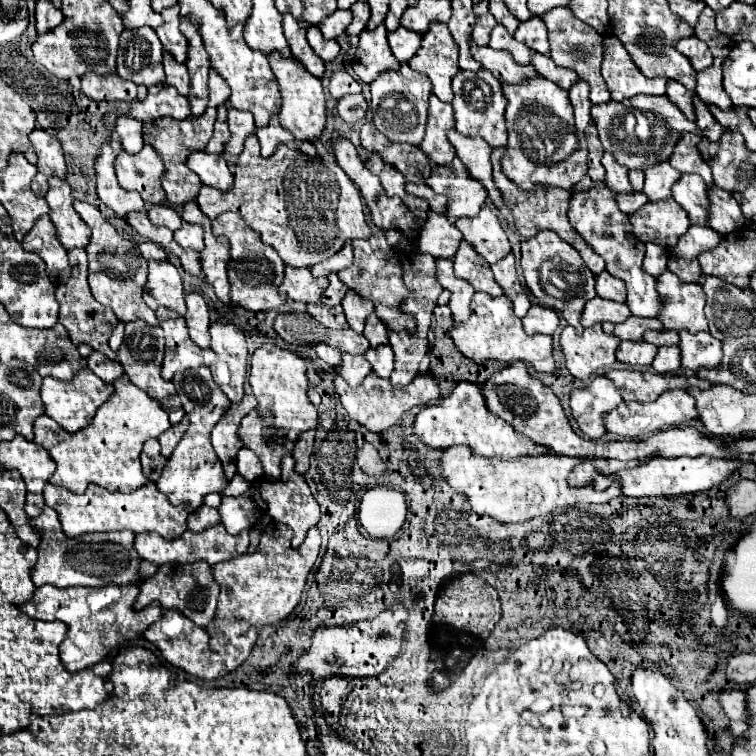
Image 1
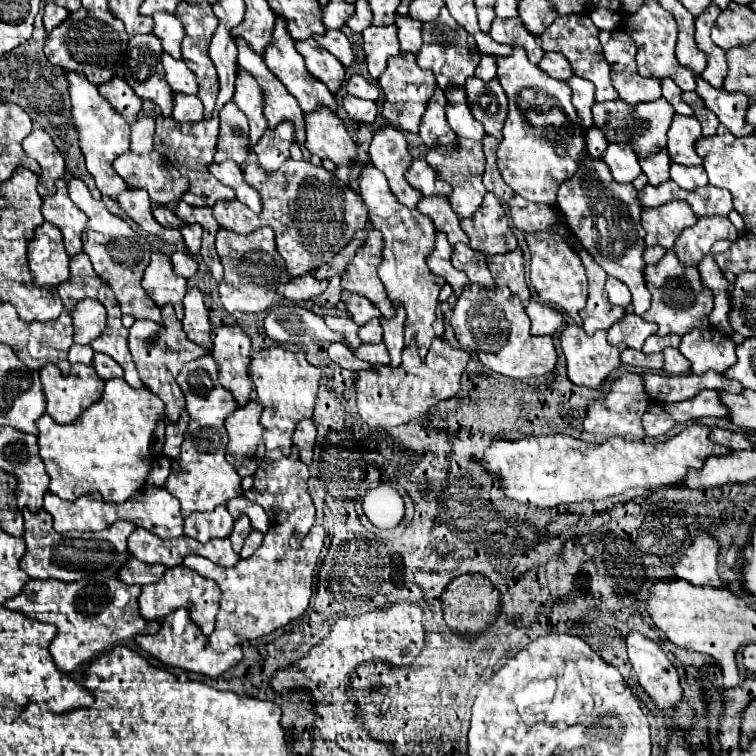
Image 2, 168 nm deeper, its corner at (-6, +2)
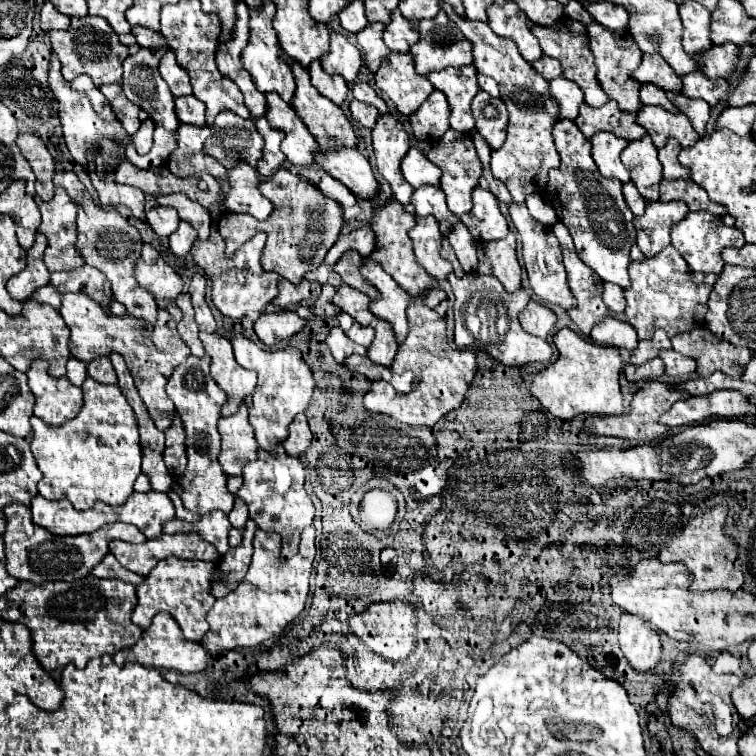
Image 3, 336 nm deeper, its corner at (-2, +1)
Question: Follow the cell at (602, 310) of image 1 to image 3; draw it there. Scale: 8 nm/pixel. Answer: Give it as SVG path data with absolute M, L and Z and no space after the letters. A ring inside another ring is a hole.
M558 221L554 225L554 233L556 233L562 253L564 253L564 267L568 271L570 291L578 301L578 305L574 309L570 309L568 315L578 325L578 329L584 335L588 335L592 331L592 327L610 313L602 301L604 281L580 261L580 257L576 255L572 237L570 237L568 229L564 227L564 223Z

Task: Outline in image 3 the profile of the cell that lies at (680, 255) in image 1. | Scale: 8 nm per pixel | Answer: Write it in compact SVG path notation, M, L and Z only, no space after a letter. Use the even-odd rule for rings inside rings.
M708 211L688 213L684 221L676 223L676 227L672 227L670 237L672 237L672 245L686 259L690 269L702 271L702 273L720 273L722 267L724 267L724 261L722 261L722 255L720 255L722 249L724 247L742 247L746 243L744 235L740 235L740 231L736 227L724 225L722 217L712 215Z

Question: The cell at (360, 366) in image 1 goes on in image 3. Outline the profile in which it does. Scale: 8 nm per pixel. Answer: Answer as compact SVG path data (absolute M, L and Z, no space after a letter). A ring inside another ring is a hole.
M376 319L374 331L376 331L376 337L374 337L372 345L368 347L368 357L378 365L390 367L400 345L396 343L396 337L392 335L392 327L388 327L388 323L384 323L384 319Z

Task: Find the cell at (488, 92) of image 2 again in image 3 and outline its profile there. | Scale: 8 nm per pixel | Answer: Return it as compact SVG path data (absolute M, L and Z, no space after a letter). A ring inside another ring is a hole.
M480 91L472 101L472 113L476 119L476 129L490 143L490 149L498 149L506 139L508 111L502 99L490 97L486 91Z

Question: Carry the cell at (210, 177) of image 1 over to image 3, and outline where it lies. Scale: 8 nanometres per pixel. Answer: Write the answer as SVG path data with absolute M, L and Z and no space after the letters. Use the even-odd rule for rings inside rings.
M236 163L228 171L232 189L226 195L226 211L230 213L248 213L258 221L264 221L272 213L272 203L260 193L260 179L256 169L248 163Z

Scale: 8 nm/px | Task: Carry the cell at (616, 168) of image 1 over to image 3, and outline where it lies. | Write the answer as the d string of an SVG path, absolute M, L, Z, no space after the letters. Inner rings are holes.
M596 133L592 135L590 143L592 143L592 159L598 165L600 173L604 177L614 177L622 183L628 183L630 175L620 161L620 153L628 145L628 141L612 133Z

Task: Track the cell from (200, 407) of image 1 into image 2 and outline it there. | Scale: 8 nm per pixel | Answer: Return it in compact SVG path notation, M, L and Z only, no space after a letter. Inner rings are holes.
M208 354L194 362L188 362L176 378L186 398L186 410L190 414L190 424L184 434L182 452L172 462L172 470L170 470L170 476L164 488L172 496L178 498L180 512L184 518L190 516L192 512L210 512L218 504L226 504L230 498L242 496L242 488L240 488L242 478L232 470L232 464L228 464L224 456L226 444L228 444L224 418L236 410L236 400L218 382L216 370L218 370L216 362Z

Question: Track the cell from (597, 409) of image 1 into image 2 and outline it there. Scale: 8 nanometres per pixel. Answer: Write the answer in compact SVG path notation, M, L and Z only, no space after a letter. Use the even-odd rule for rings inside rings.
M624 374L616 382L612 382L610 392L602 400L594 400L588 404L586 418L584 418L584 430L602 438L612 438L612 436L624 436L630 440L642 438L644 430L640 424L642 414L650 408L648 396L642 388L642 378L638 374Z

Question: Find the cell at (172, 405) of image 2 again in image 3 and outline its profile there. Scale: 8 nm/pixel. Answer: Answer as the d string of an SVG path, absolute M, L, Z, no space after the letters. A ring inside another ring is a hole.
M81 292L64 293L62 295L62 307L60 307L60 315L64 317L68 329L70 329L69 347L72 355L84 363L90 363L92 359L101 356L109 356L112 352L120 353L134 377L134 385L152 417L152 421L156 423L156 427L160 431L166 431L176 415L174 411L174 403L170 401L170 397L166 395L164 387L158 387L160 381L160 373L158 373L158 365L154 361L154 355L158 353L150 333L152 333L152 325L144 323L142 319L136 319L132 315L122 315L116 317L112 313L105 313L101 306Z

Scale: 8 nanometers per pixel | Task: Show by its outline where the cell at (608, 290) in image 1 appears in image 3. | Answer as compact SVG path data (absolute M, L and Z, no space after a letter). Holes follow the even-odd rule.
M604 283L604 303L608 305L608 309L612 313L622 313L624 307L626 307L626 299L622 295L622 289L618 285L612 285L612 283Z

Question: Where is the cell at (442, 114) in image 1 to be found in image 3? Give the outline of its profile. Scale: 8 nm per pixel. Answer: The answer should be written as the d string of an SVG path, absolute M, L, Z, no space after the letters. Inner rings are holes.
M440 91L432 95L410 115L412 131L420 141L438 141L450 129L450 107Z

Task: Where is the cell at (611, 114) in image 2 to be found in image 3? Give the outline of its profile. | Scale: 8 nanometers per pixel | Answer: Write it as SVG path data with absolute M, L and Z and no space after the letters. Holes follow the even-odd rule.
M612 99L600 109L592 109L590 105L582 103L574 123L588 139L598 131L608 131L608 133L614 133L616 137L622 137L628 141L640 139L646 133L644 127L640 127L636 123L636 113L620 111Z

